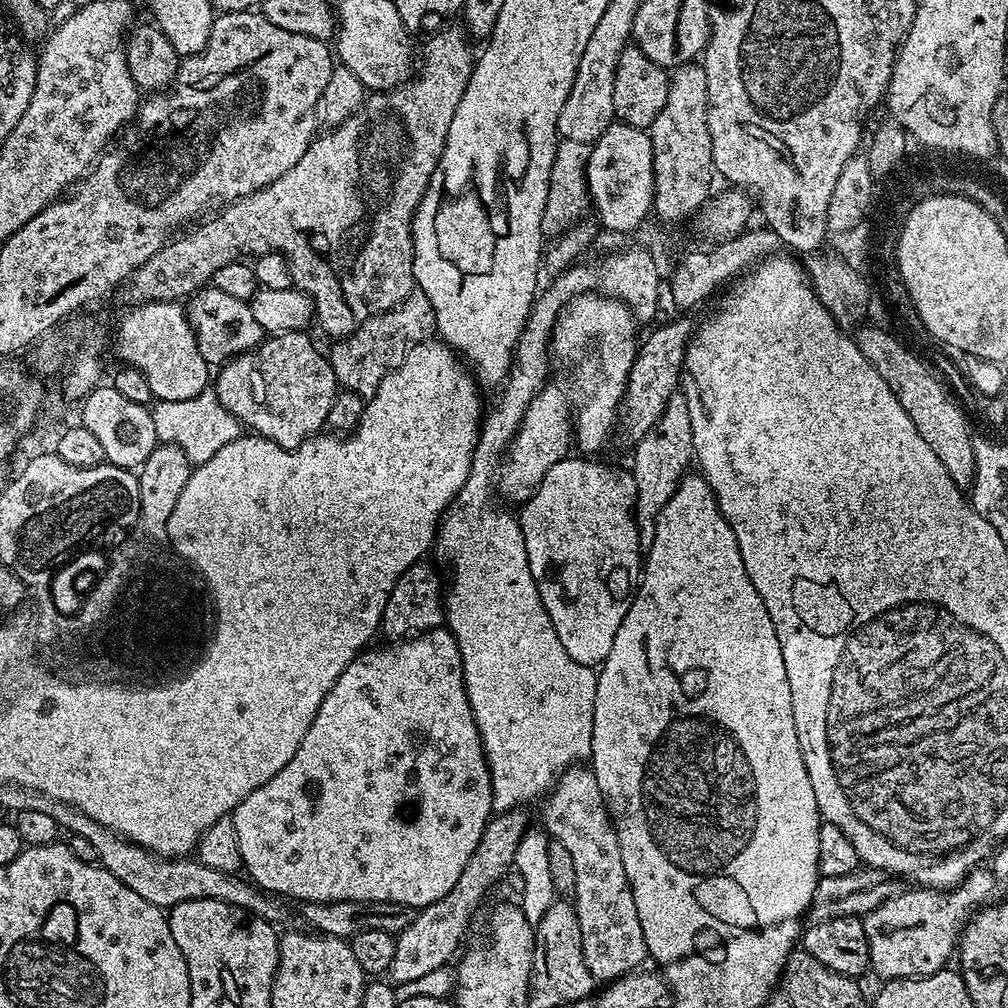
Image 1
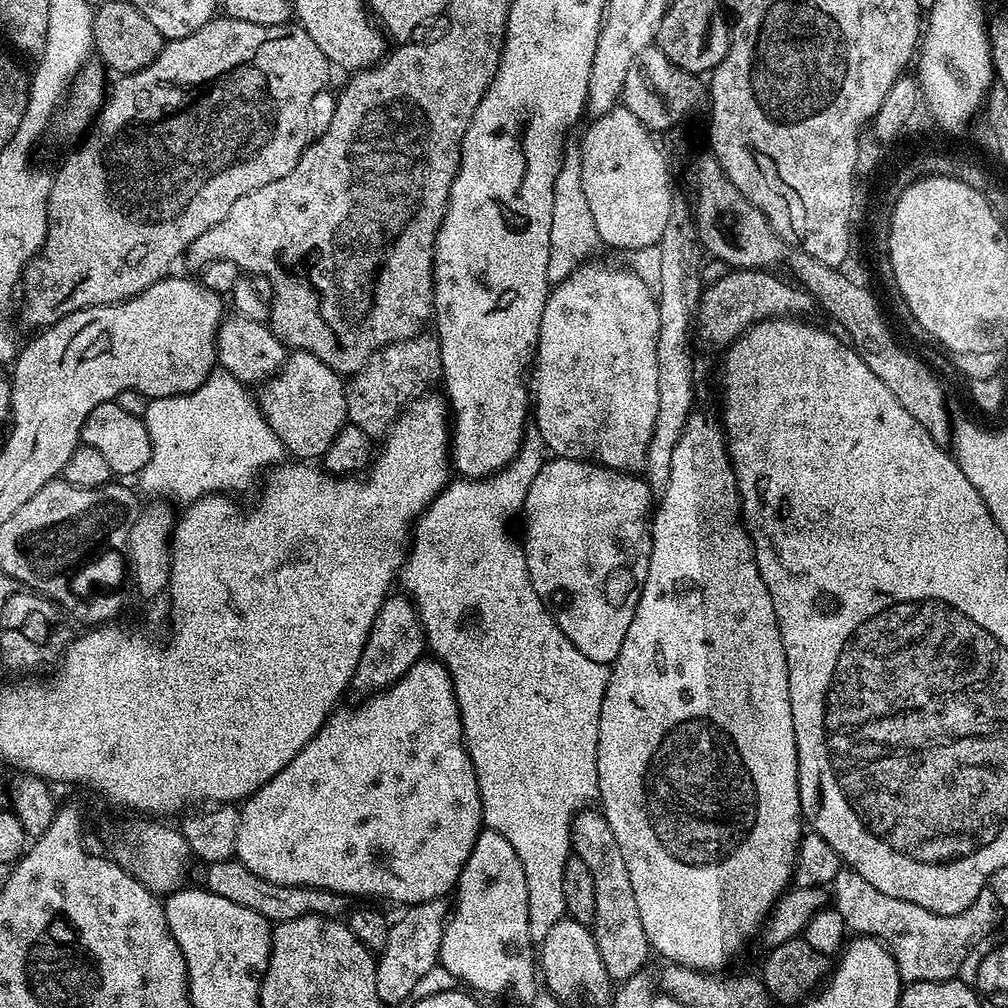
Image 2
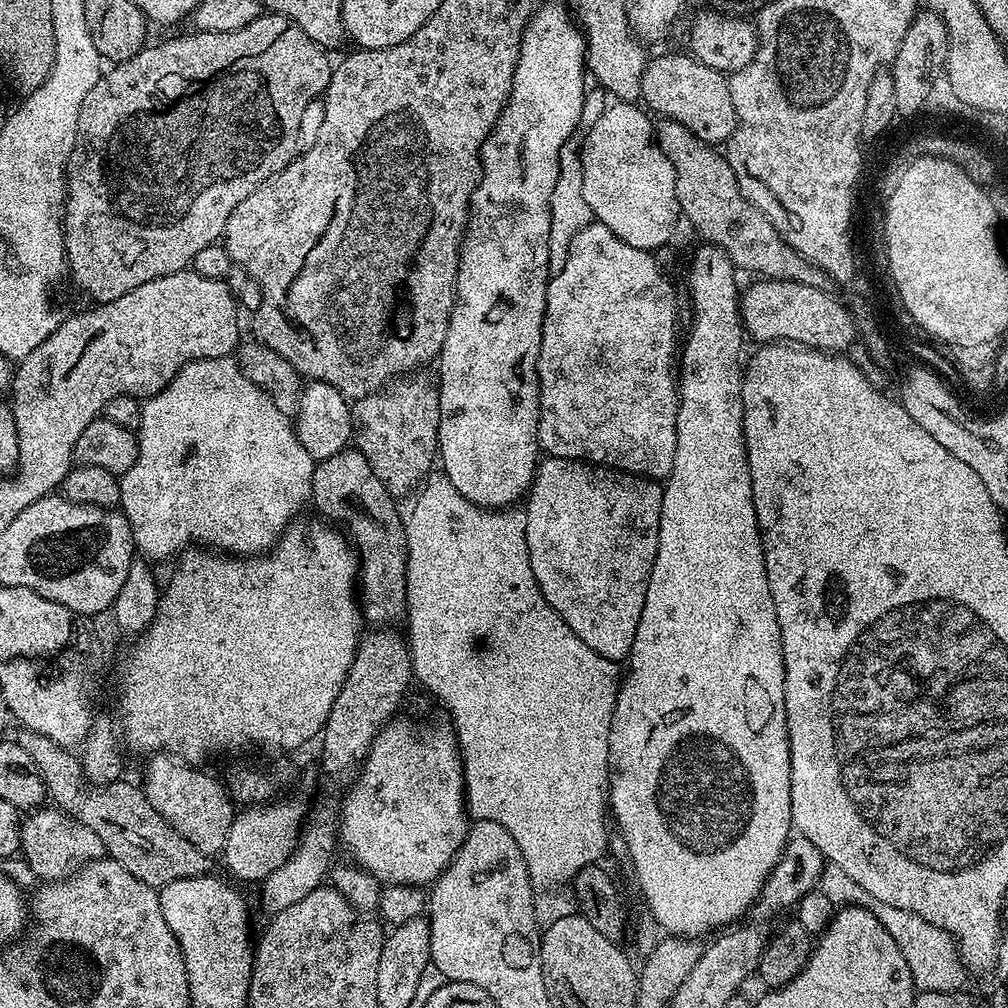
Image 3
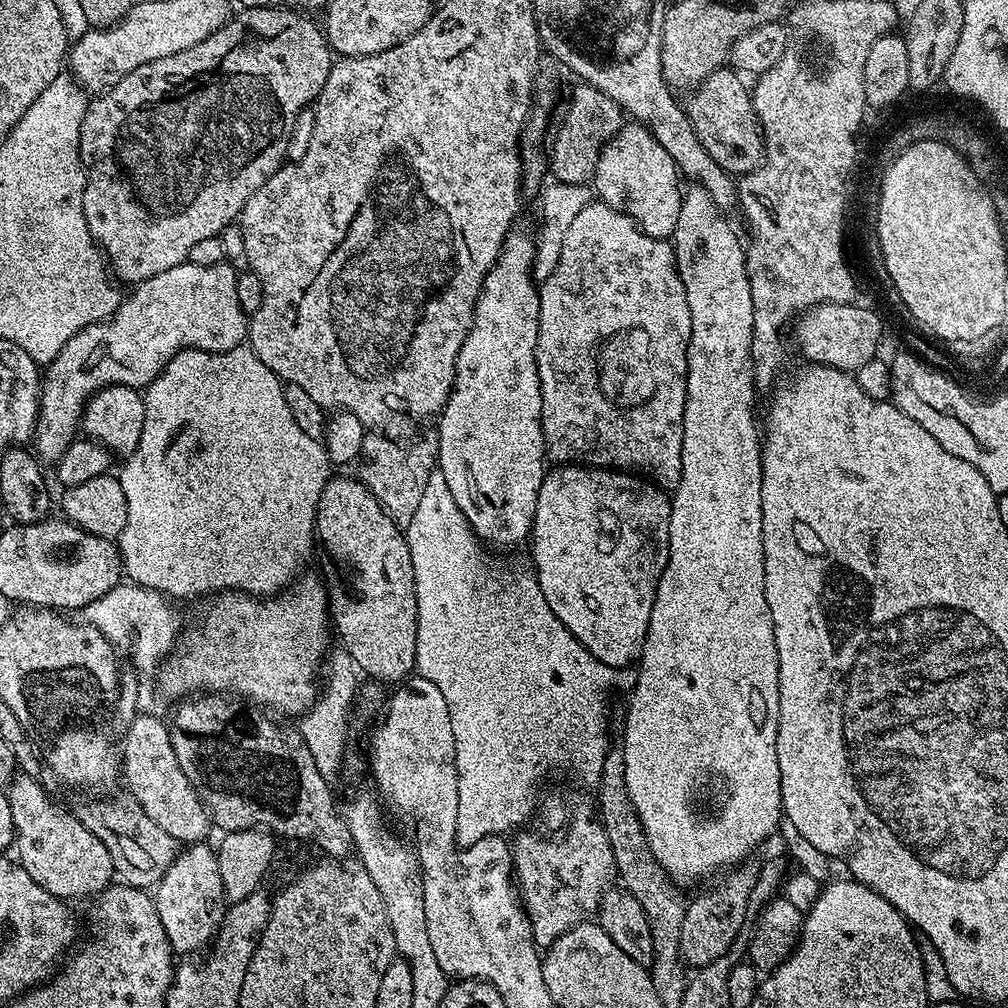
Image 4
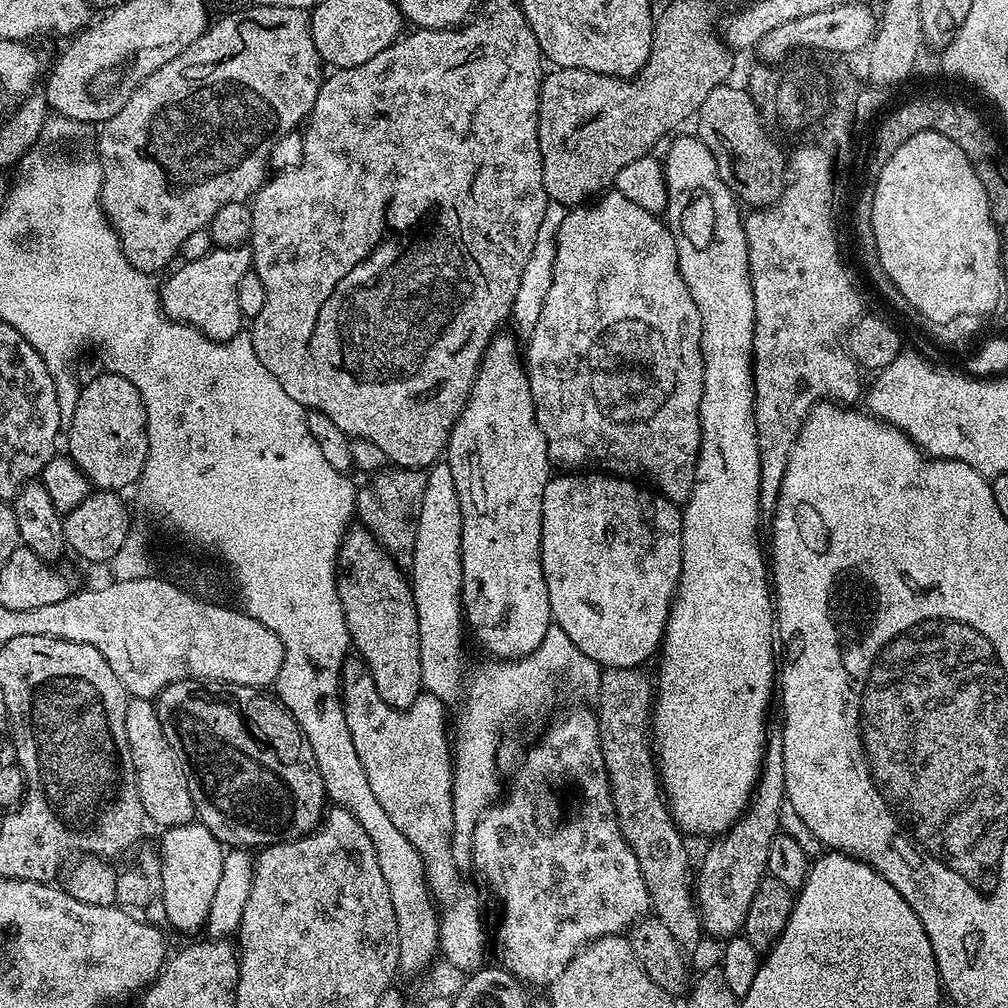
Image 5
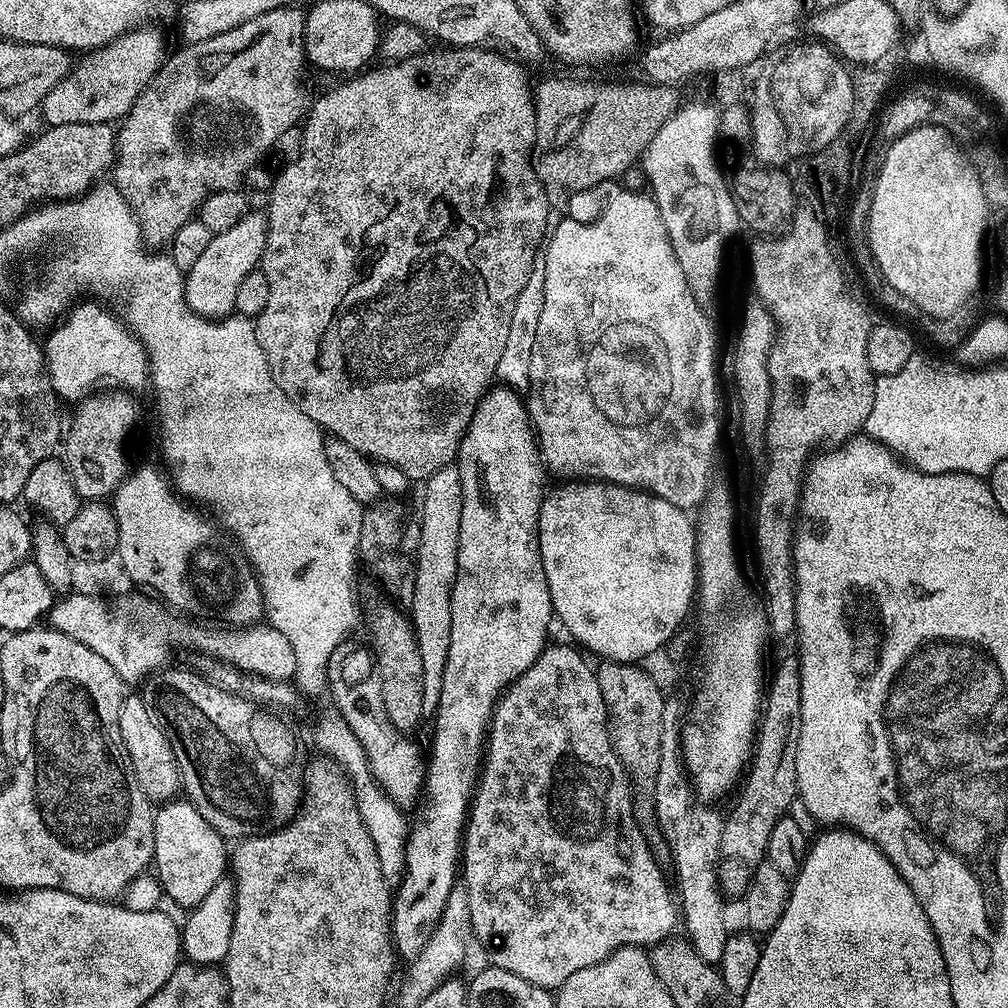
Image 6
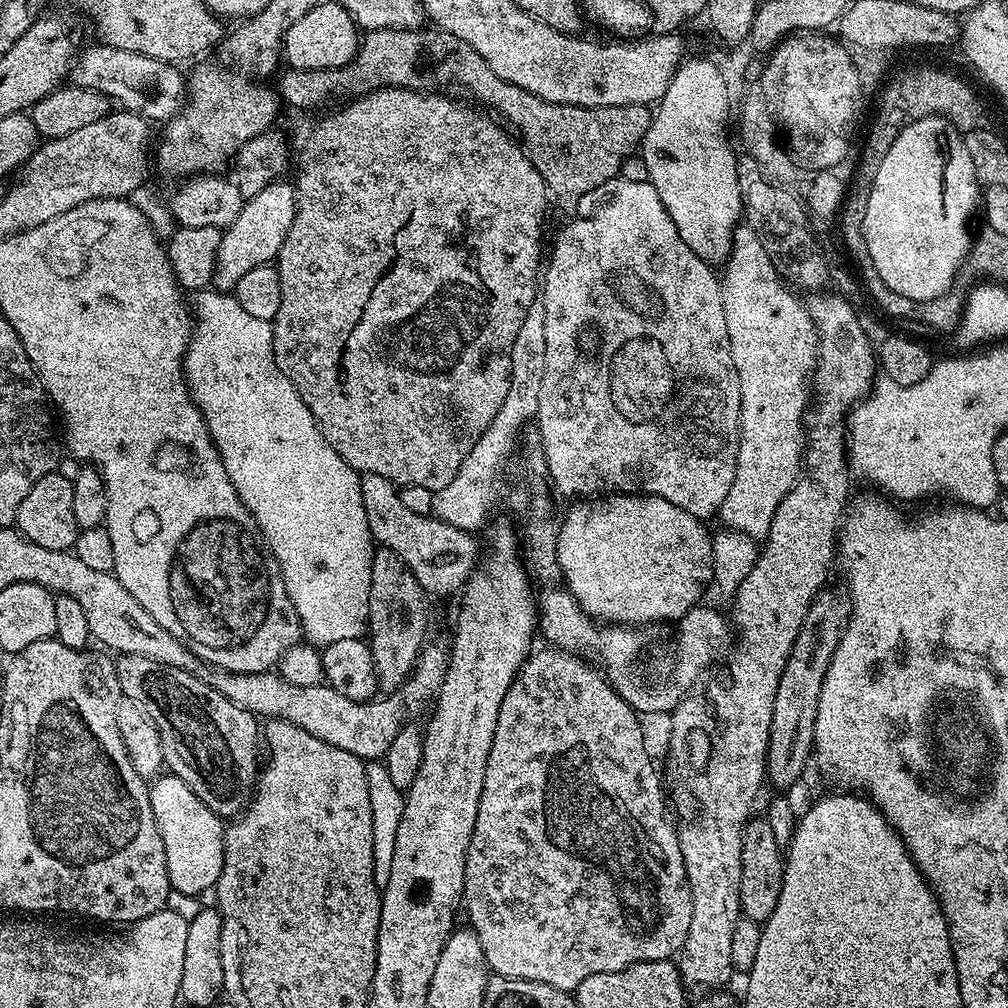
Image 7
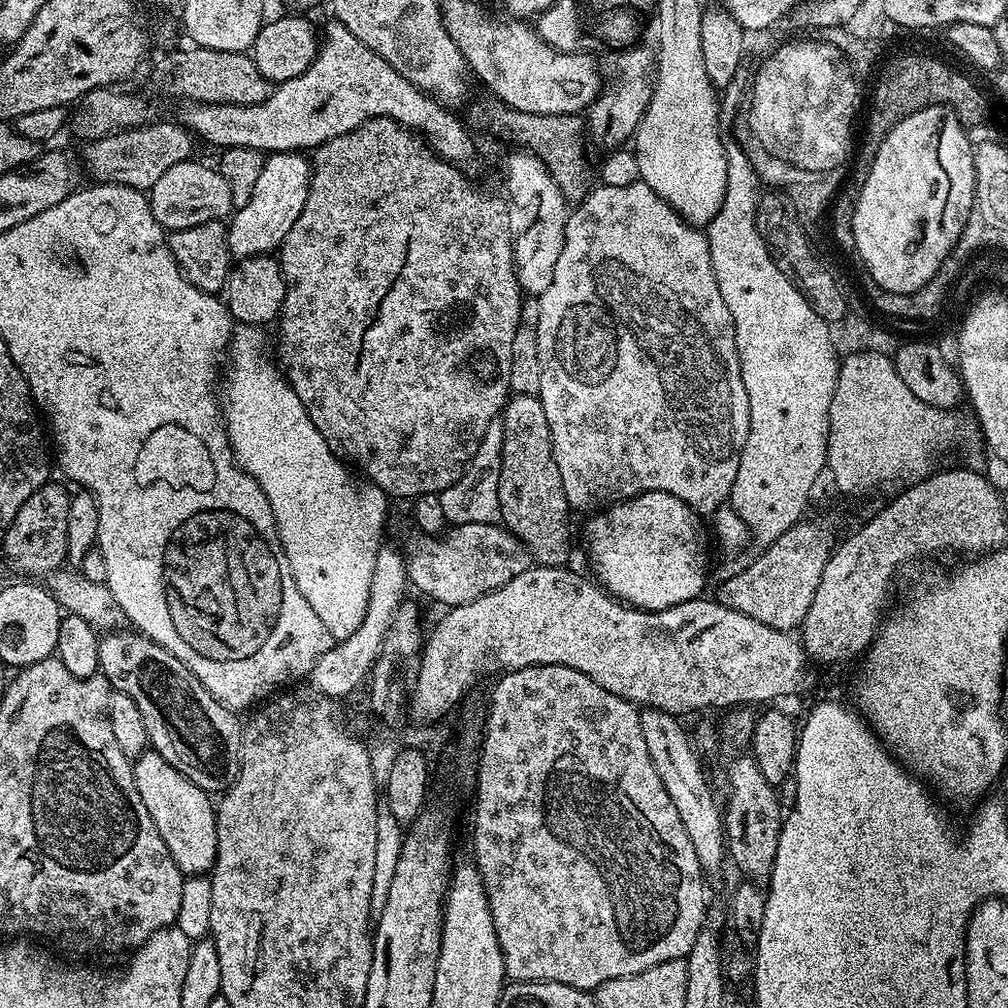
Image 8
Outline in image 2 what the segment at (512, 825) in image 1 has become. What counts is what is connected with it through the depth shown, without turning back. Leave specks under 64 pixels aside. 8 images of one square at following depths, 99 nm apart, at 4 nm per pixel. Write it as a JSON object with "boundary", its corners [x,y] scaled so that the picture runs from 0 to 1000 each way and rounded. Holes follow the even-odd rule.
{"boundary":[[[443,892],[424,893],[400,902],[394,913],[388,914],[383,931],[383,938],[375,945],[373,954],[373,977],[378,997],[397,996],[408,989],[411,978],[425,964],[434,959],[438,938],[440,919],[446,908],[446,897]]]}

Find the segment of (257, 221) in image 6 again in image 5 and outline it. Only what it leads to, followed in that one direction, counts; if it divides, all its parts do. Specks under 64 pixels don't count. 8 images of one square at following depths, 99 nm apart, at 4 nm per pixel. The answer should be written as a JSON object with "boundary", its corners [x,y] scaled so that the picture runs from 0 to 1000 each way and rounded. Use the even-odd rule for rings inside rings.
{"boundary":[[[235,244],[232,246],[211,245],[204,256],[188,258],[178,263],[180,266],[168,276],[162,279],[159,286],[159,304],[164,313],[169,317],[175,317],[179,321],[188,321],[189,325],[195,325],[201,333],[207,333],[209,337],[230,337],[239,332],[240,314],[236,308],[236,280],[240,272],[247,270],[250,264],[250,248],[246,244]]]}

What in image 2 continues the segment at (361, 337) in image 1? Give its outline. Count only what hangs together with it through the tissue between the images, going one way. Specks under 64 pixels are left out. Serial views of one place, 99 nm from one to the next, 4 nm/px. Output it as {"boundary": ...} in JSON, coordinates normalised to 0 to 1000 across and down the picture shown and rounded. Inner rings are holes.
{"boundary":[[[418,327],[405,337],[395,337],[386,341],[370,351],[369,356],[357,366],[350,369],[344,378],[341,390],[345,404],[344,420],[355,423],[367,435],[377,435],[384,430],[393,418],[394,413],[409,400],[410,397],[422,392],[429,380],[439,374],[438,351],[437,350],[437,337],[428,328]]]}

